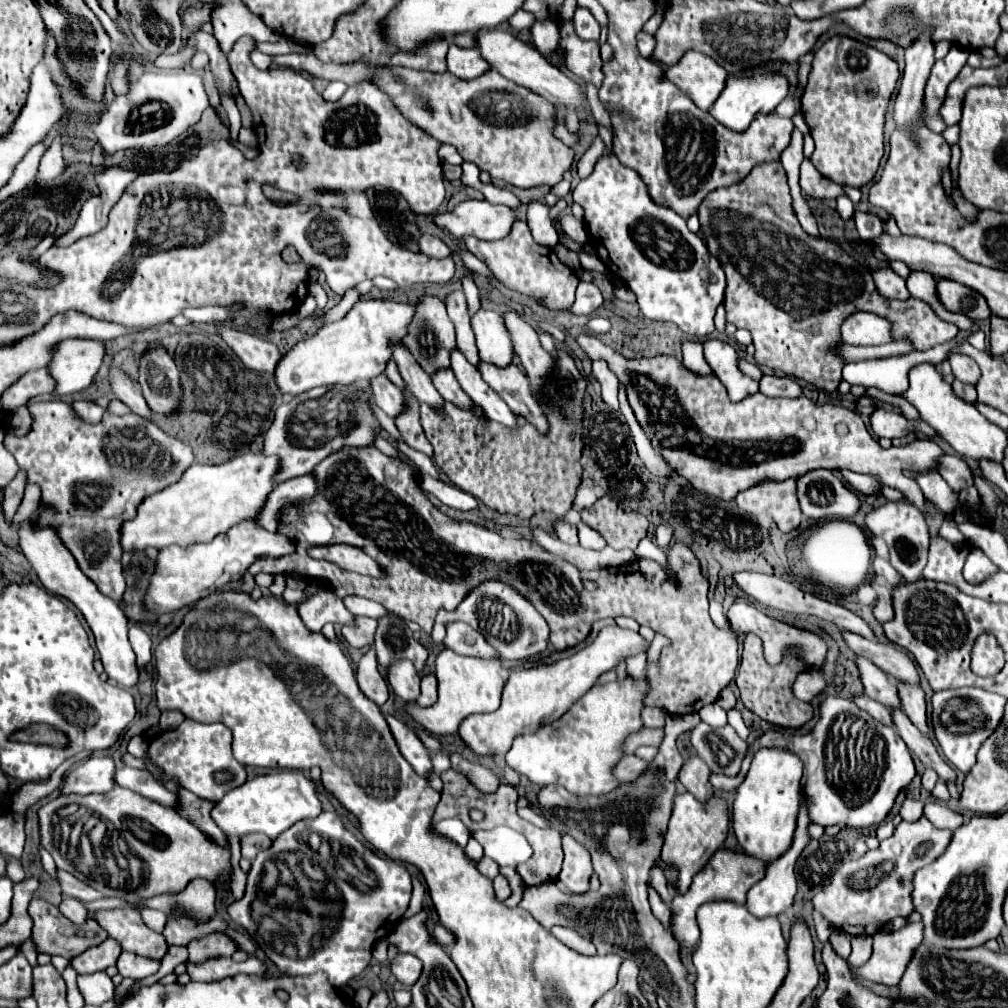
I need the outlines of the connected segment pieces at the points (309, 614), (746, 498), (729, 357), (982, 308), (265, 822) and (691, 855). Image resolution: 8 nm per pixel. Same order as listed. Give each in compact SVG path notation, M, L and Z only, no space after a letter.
M332 591L314 593L308 601L300 603L298 613L310 631L320 631L326 623L334 625L352 623L352 615L344 607L342 599L336 597Z
M796 481L764 483L736 495L736 505L748 515L770 515L780 531L790 533L800 525L802 513L796 499Z
M720 339L704 341L704 357L712 367L712 373L728 389L730 401L740 401L758 391L758 381L740 371L738 353L730 343L724 343Z
M940 279L936 283L936 291L938 291L938 297L944 303L944 307L952 313L968 315L972 321L990 317L990 309L986 305L984 297L980 297L980 293L976 293L964 285L956 285L954 281Z
M275 769L265 774L257 775L254 779L246 781L238 789L228 792L215 804L210 815L216 821L216 825L224 831L228 839L228 849L232 851L232 881L231 892L236 900L240 900L245 892L247 875L239 868L241 859L240 837L248 833L268 833L268 837L274 841L280 833L284 833L288 827L292 827L296 821L306 817L316 817L320 813L320 801L316 797L314 781L304 777L302 771Z
M690 793L676 795L660 857L664 863L674 865L678 871L678 881L674 886L668 882L668 887L673 889L677 895L686 892L692 883L692 877L708 863L708 859L716 853L716 849L722 847L722 843L726 839L728 823L730 823L728 811L726 811L726 803L722 799L712 797L712 801L708 801L708 805L700 805Z

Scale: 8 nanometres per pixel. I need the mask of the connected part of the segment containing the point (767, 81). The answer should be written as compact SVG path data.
M754 75L754 77L728 77L726 87L708 109L708 113L724 127L744 133L756 115L768 115L788 95L788 81L782 75Z

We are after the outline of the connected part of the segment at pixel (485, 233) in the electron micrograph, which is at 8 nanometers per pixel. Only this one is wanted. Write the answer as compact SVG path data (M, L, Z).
M468 199L456 205L454 211L444 211L432 217L438 229L450 231L454 237L478 237L484 241L496 241L508 235L516 215L510 207L490 205L488 201Z

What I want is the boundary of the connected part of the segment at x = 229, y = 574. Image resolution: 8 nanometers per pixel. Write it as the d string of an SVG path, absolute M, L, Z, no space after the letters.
M242 521L226 533L220 533L220 537L214 537L210 543L192 545L192 549L174 549L174 545L160 549L156 557L156 569L150 575L150 583L144 595L144 607L154 615L184 609L194 601L206 597L208 593L214 593L218 587L238 581L256 559L282 557L286 553L292 553L292 549L294 543L288 541L288 537L268 533L252 521Z

